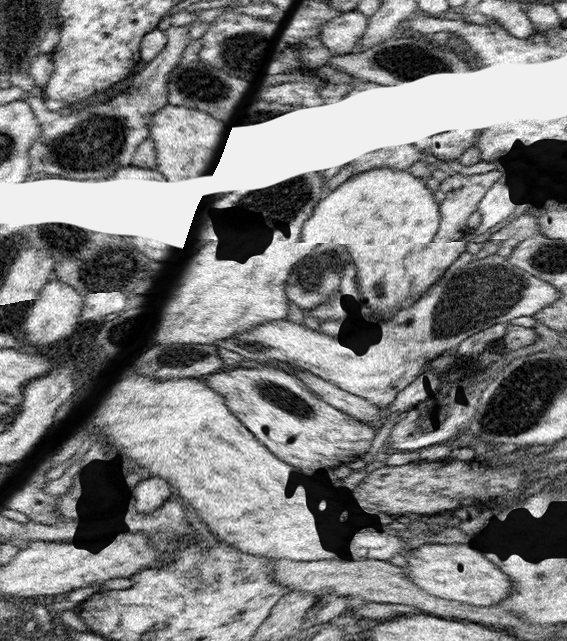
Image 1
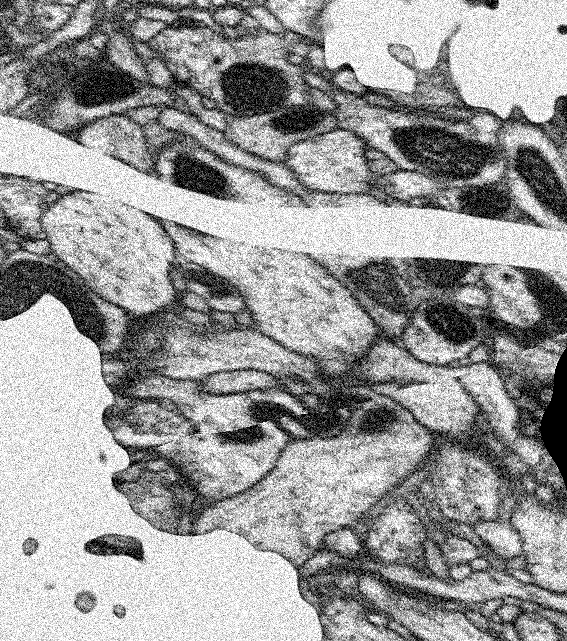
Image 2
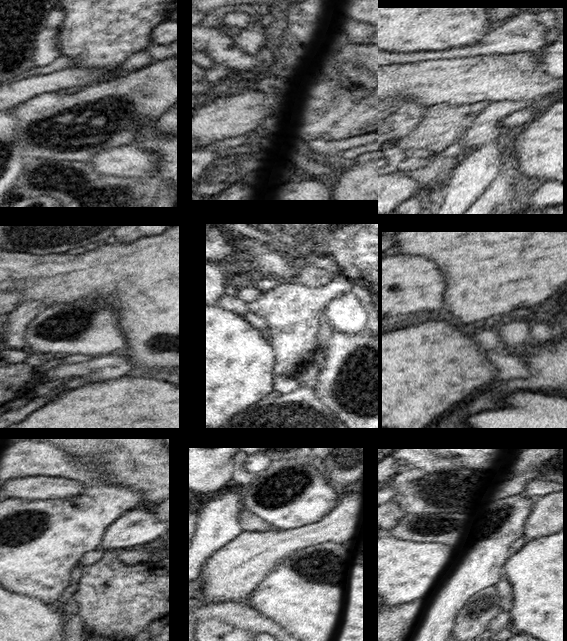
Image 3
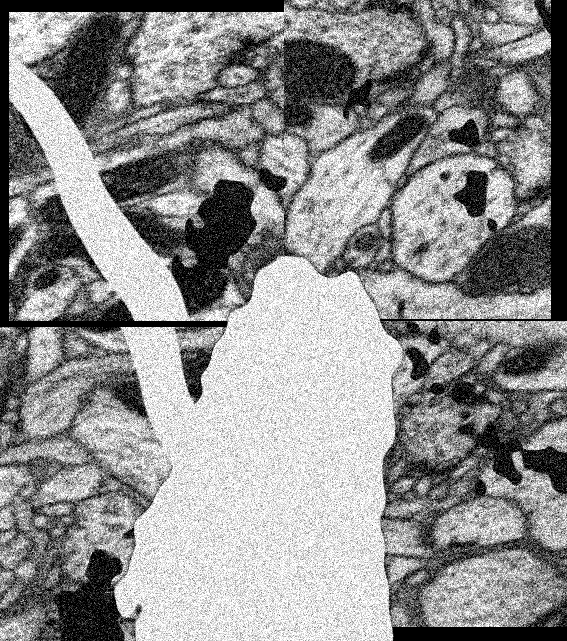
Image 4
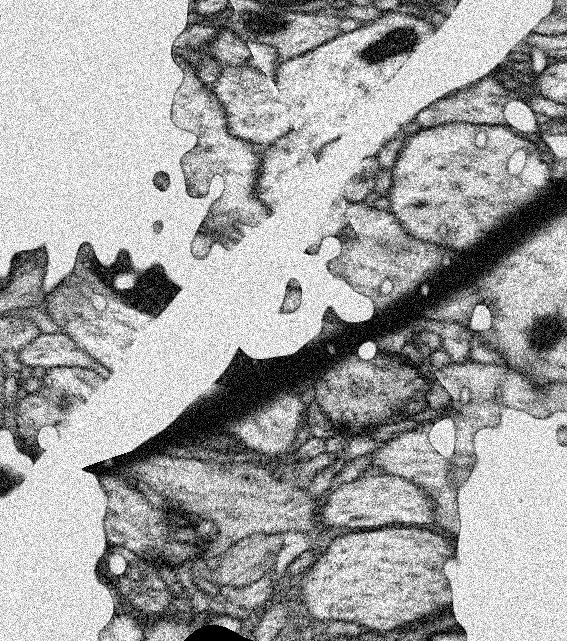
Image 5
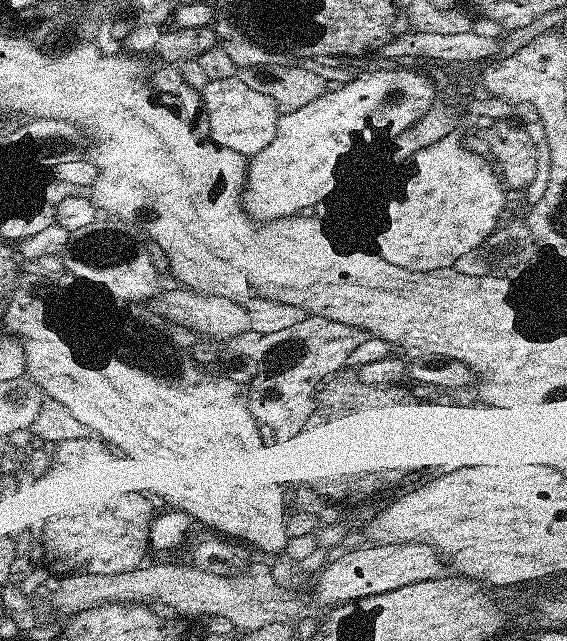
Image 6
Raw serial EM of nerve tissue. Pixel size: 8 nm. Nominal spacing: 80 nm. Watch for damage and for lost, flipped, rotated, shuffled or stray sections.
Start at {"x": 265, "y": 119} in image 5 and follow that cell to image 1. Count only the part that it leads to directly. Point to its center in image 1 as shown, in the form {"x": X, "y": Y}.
{"x": 188, "y": 149}

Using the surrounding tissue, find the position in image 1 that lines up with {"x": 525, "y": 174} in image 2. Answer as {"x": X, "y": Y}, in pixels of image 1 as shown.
{"x": 0, "y": 161}

